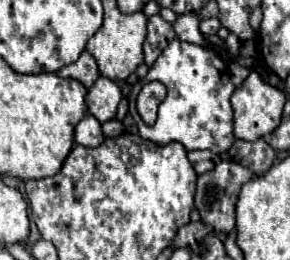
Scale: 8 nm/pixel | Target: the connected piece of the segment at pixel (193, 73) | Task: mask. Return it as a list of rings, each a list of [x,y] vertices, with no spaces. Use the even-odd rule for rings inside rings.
[[[172,39],[168,47],[162,51],[162,55],[156,59],[154,67],[148,71],[148,75],[136,83],[136,89],[128,93],[128,113],[134,117],[138,133],[142,139],[150,139],[158,145],[178,141],[188,151],[192,149],[210,149],[214,153],[224,153],[234,143],[234,123],[232,123],[232,109],[230,109],[230,97],[235,87],[227,87],[229,75],[227,65],[223,58],[214,50],[206,49],[202,45],[186,43],[180,39]],[[150,81],[160,81],[166,85],[168,95],[158,107],[158,119],[154,125],[146,125],[134,103],[138,89]]]

